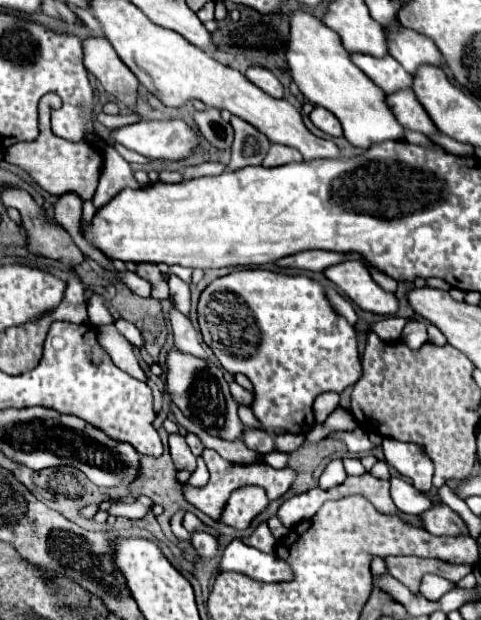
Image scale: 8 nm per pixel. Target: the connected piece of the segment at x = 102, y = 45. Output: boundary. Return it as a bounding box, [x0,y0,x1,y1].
[83,38,139,112]

